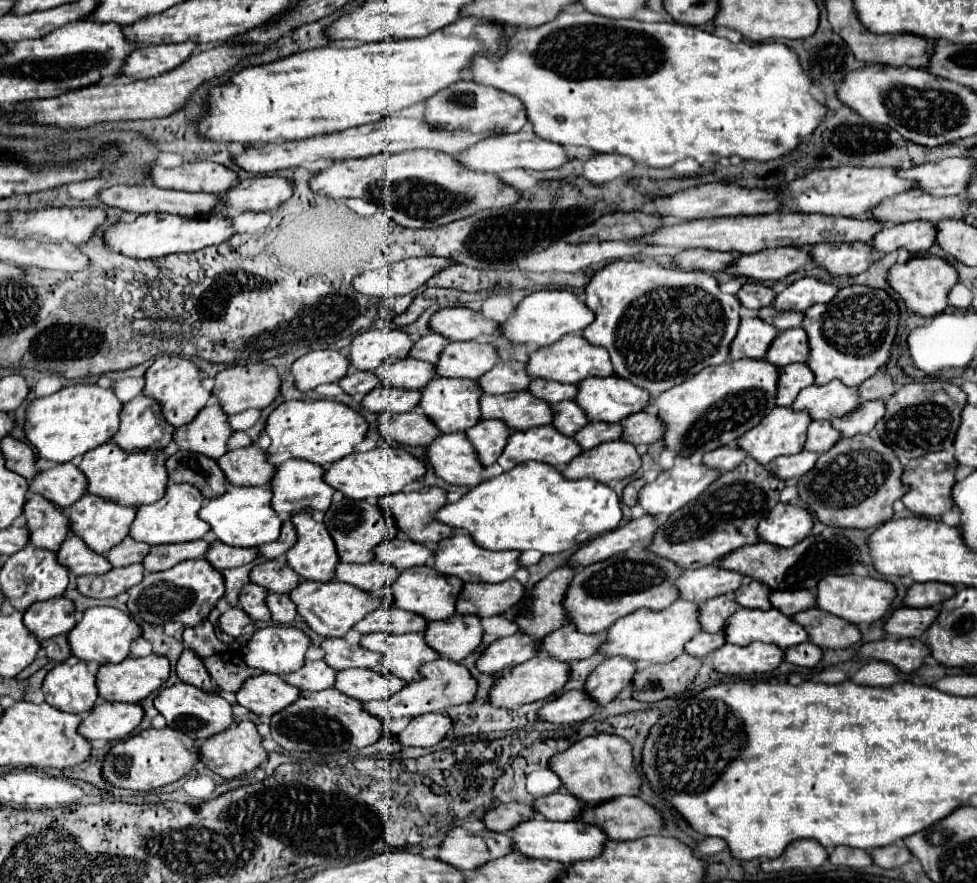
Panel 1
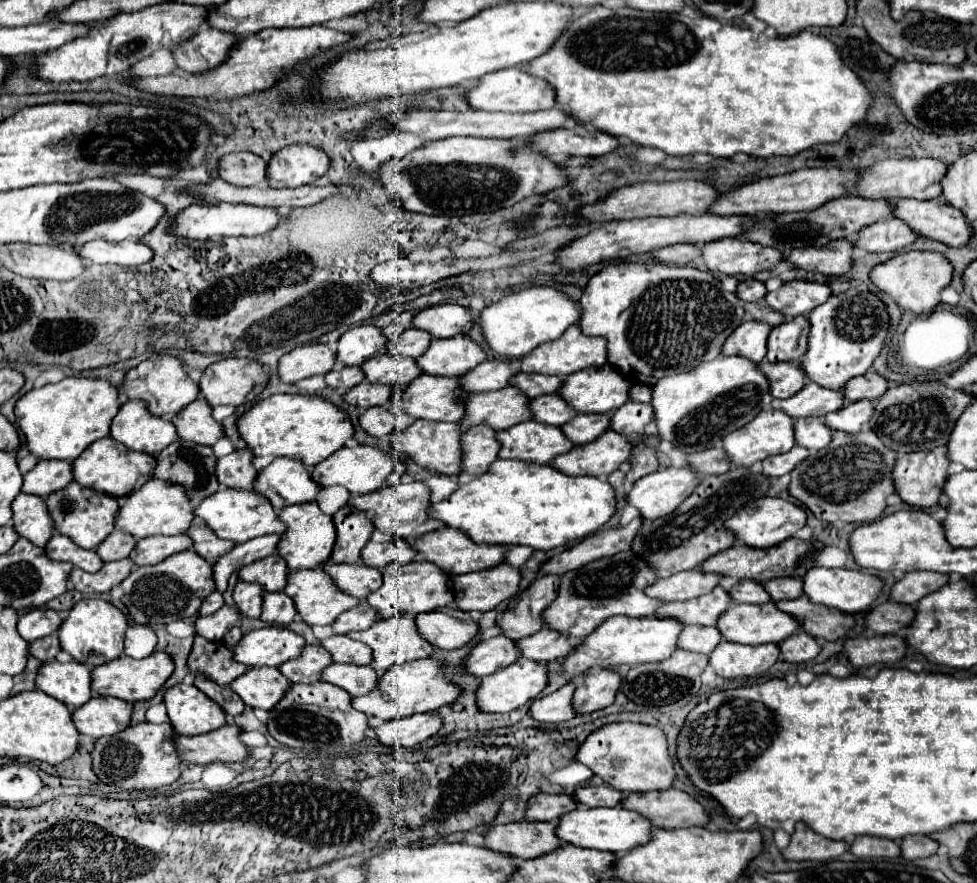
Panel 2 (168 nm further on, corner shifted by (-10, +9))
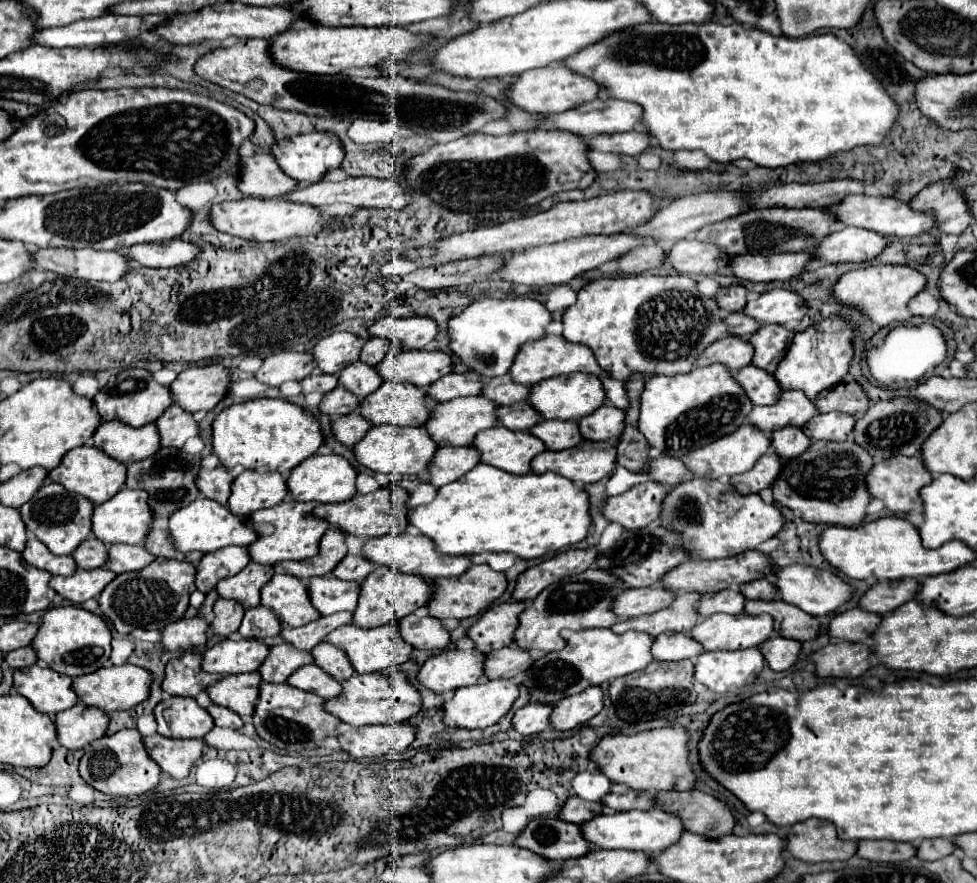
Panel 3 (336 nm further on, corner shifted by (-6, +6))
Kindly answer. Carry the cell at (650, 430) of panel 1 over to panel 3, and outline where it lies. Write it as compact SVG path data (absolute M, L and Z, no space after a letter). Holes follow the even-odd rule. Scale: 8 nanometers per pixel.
M600 406L600 410L592 412L590 416L584 416L578 426L580 432L584 434L586 440L598 440L598 442L608 442L618 440L620 434L624 432L624 410L614 408L614 406Z

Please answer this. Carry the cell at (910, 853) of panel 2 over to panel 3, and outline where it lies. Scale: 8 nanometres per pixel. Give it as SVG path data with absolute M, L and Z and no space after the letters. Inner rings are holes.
M934 838L934 840L922 840L916 848L916 856L920 860L938 860L954 852L954 844L948 838Z

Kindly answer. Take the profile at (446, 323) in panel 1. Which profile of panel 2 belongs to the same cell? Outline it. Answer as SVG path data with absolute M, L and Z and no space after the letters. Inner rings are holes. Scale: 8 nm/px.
M444 303L418 311L412 317L412 327L424 329L432 339L448 339L466 333L472 327L472 317L466 307Z

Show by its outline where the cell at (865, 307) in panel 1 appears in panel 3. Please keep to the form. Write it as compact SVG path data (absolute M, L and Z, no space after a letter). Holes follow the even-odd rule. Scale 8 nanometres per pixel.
M844 316L826 318L818 322L794 336L786 358L774 372L774 378L778 380L782 390L804 390L808 398L816 398L822 390L840 384L848 376L850 364L854 360L854 340L858 336L858 326L848 322Z

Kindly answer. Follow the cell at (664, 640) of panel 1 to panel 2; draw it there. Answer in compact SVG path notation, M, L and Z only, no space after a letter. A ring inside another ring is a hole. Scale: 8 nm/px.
M616 615L616 617L600 623L600 627L596 627L596 631L592 631L588 637L584 637L574 647L574 651L564 657L562 671L570 681L574 681L574 677L578 679L580 675L584 675L586 671L592 671L592 669L614 669L620 665L632 667L632 665L640 665L640 663L664 661L674 653L680 629L682 629L682 625L674 619L654 619L654 617L632 619L632 617Z

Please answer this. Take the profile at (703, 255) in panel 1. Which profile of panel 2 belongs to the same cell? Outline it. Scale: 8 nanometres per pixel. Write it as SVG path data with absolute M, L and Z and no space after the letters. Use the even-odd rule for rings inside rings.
M670 245L670 247L658 249L656 253L652 253L652 257L668 265L688 265L690 261L702 257L702 249L696 245Z

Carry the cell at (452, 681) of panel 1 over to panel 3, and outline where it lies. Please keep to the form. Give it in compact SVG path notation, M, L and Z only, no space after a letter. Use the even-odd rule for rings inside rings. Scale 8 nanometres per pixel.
M372 672L364 676L350 678L342 682L344 694L328 700L328 712L336 714L342 722L354 726L368 726L368 724L398 724L406 722L412 716L420 714L422 710L422 696L410 684L406 672Z

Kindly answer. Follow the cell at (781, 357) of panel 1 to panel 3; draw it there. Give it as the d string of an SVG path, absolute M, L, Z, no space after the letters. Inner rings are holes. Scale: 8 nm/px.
M776 324L762 326L750 338L750 342L754 346L752 364L758 368L764 368L770 374L776 372L780 360L786 356L788 348L792 344L792 338L794 338L794 332L784 326L776 326Z

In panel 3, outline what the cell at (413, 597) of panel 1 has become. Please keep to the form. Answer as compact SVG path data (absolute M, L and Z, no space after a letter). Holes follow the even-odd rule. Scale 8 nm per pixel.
M378 566L372 574L366 576L366 580L360 586L360 598L358 598L358 608L354 612L354 622L362 628L376 628L382 624L398 622L404 616L412 614L414 610L428 606L428 598L432 598L434 590L436 590L434 580L402 574L392 566Z

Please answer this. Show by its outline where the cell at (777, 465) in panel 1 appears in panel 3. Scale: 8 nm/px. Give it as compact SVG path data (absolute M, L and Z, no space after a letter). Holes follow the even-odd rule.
M776 452L764 454L764 458L760 458L760 462L756 462L756 466L752 470L734 476L730 482L740 492L746 492L746 494L760 492L762 488L768 488L778 478L782 462L784 460L780 460L780 456Z

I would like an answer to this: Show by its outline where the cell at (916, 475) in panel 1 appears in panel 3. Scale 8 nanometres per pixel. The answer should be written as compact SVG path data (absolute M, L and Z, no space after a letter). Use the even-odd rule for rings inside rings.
M896 456L888 458L882 462L876 462L872 468L872 474L868 474L868 490L874 498L880 498L888 510L892 512L912 512L920 510L922 512L922 498L920 498L920 488L932 482L932 474L922 462L920 456Z

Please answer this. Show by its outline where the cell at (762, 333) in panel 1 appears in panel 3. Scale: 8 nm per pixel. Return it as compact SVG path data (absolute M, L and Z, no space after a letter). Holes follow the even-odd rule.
M726 336L726 338L716 340L712 346L708 346L700 362L696 364L708 366L714 362L724 362L726 366L730 366L732 372L738 372L752 362L752 356L754 356L754 346L748 340L740 336Z

